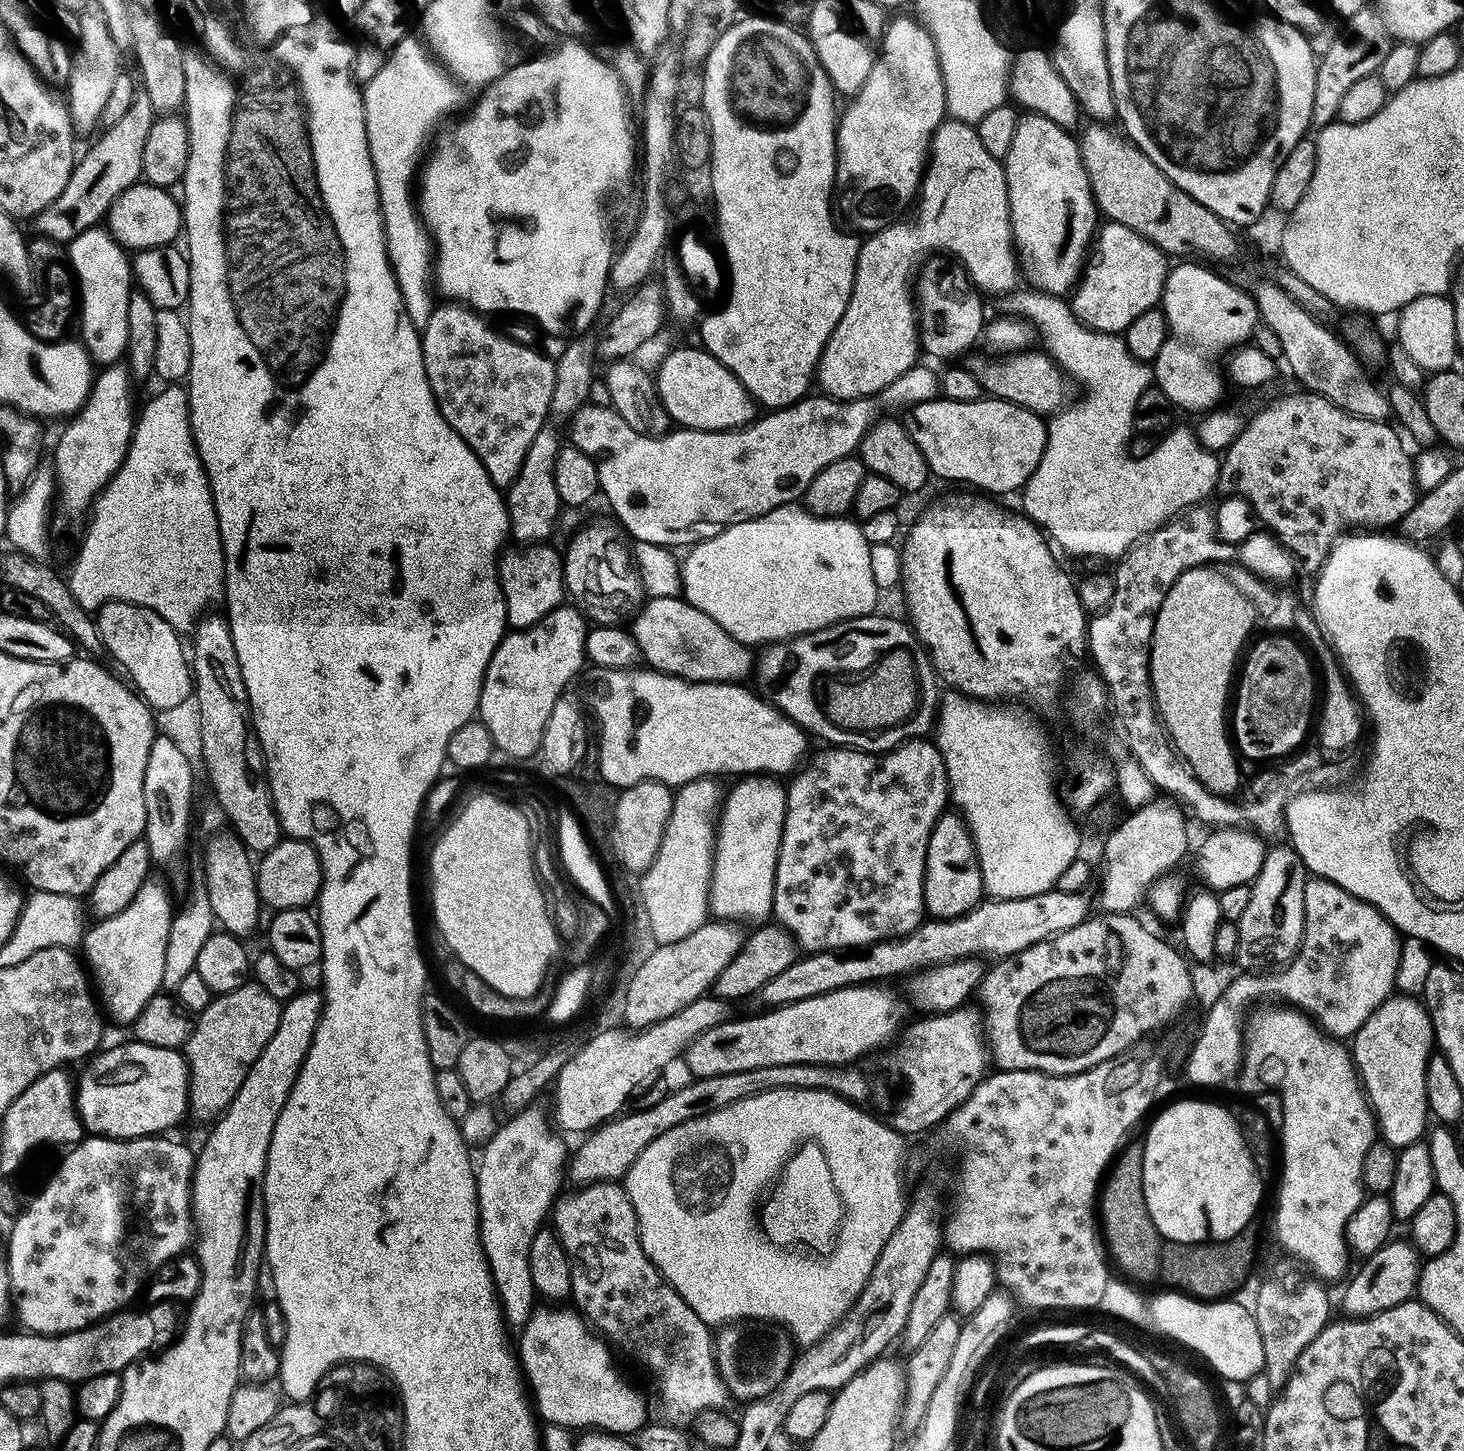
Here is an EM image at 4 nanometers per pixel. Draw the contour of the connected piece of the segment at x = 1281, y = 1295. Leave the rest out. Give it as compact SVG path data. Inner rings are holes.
M1288 1263L1292 1264L1273 1266L1272 1273L1261 1282L1260 1289L1256 1292L1256 1308L1254 1307L1258 1334L1262 1338L1262 1375L1270 1378L1270 1386L1274 1390L1283 1389L1302 1350L1306 1350L1306 1346L1310 1346L1310 1342L1322 1334L1333 1315L1328 1292L1324 1289L1327 1287L1299 1263Z

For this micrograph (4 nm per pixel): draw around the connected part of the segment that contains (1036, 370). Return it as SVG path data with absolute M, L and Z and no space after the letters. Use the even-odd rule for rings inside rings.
M1021 350L1007 354L987 354L988 356L969 355L966 367L969 372L974 374L981 389L989 397L1017 404L1019 408L1028 408L1032 412L1055 414L1069 403L1069 377L1064 369L1048 355L1047 351L1032 351Z

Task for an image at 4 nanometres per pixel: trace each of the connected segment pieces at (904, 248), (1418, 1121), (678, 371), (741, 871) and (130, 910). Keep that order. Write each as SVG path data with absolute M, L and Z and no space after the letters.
M951 118L940 121L935 134L932 135L915 204L916 213L913 214L912 220L900 220L897 224L886 225L881 232L873 231L873 236L868 241L865 239L860 245L848 305L838 326L834 326L830 338L824 344L820 363L816 365L814 373L818 388L820 384L819 391L833 400L879 397L884 388L890 386L890 382L894 382L894 378L898 378L917 363L918 312L914 307L914 292L910 285L918 265L925 258L933 254L957 256L952 258L964 269L969 281L984 294L1008 294L1017 287L1018 257L1012 242L1012 224L1008 221L1008 187L1004 181L1004 166L1001 161L986 154L986 146L982 146L973 125Z
M1389 996L1351 1037L1350 1051L1383 1142L1393 1150L1421 1143L1430 1121L1426 1066L1434 1054L1432 1020L1428 1009L1415 996Z
M703 347L676 348L654 372L654 392L658 402L668 412L677 425L686 428L697 428L703 432L727 432L730 428L743 428L751 424L757 415L758 408L748 391L738 382L738 378L718 358L714 358Z
M749 774L735 783L729 792L727 789L718 812L708 906L711 915L720 922L760 922L772 911L786 788L783 783L780 785L779 779L767 774Z
M150 878L142 890L134 894L134 902L130 902L126 910L97 919L96 925L93 928L91 925L82 937L83 959L94 981L95 991L106 1012L108 1007L109 1014L124 1026L131 1025L138 1014L142 1014L142 1006L161 991L173 917L167 886L159 884L156 878Z

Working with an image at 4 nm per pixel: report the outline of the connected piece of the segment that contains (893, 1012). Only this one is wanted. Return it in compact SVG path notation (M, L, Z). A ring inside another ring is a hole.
M869 982L855 984L853 988L835 988L821 996L773 1007L765 1016L748 1016L745 1020L733 1019L727 1024L719 1024L688 1045L682 1056L683 1063L688 1063L691 1075L696 1078L766 1066L790 1066L794 1062L857 1063L867 1052L891 1045L901 1031L896 996L884 987L888 986Z

